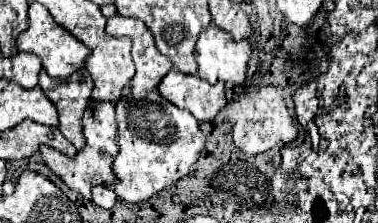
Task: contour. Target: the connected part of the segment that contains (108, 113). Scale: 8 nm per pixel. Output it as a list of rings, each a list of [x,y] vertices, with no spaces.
[[[89,101],[87,111],[85,111],[85,137],[87,137],[87,145],[85,149],[81,149],[75,157],[67,157],[51,147],[41,147],[41,157],[45,161],[45,165],[57,175],[61,177],[69,189],[81,193],[85,199],[91,199],[91,187],[93,185],[103,185],[103,183],[113,183],[115,175],[111,171],[113,159],[119,153],[119,145],[117,145],[117,121],[115,121],[115,105],[109,103],[95,103]]]

